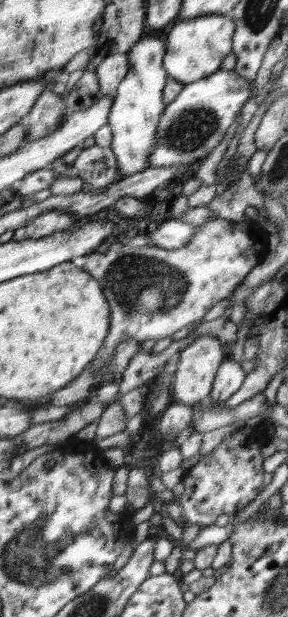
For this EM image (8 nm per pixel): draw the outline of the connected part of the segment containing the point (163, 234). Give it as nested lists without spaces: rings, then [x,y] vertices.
[[[166,218],[153,232],[147,234],[151,241],[163,249],[181,249],[193,239],[196,227],[181,220]]]

